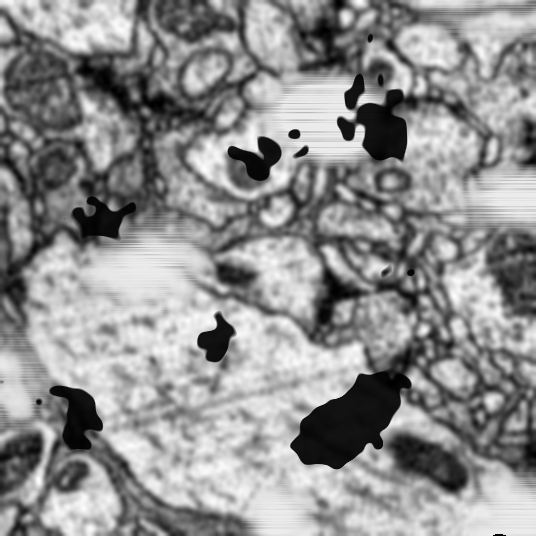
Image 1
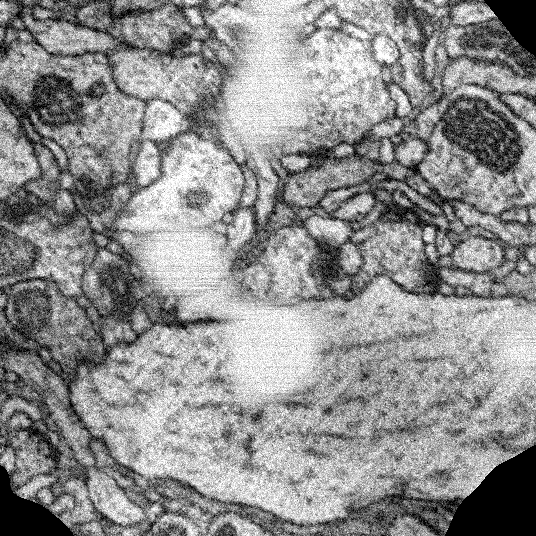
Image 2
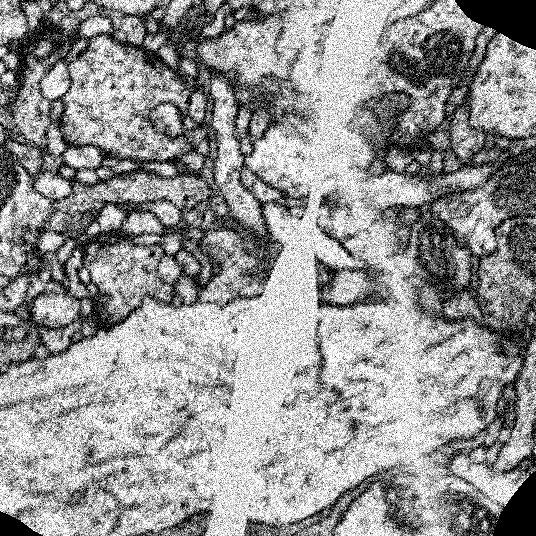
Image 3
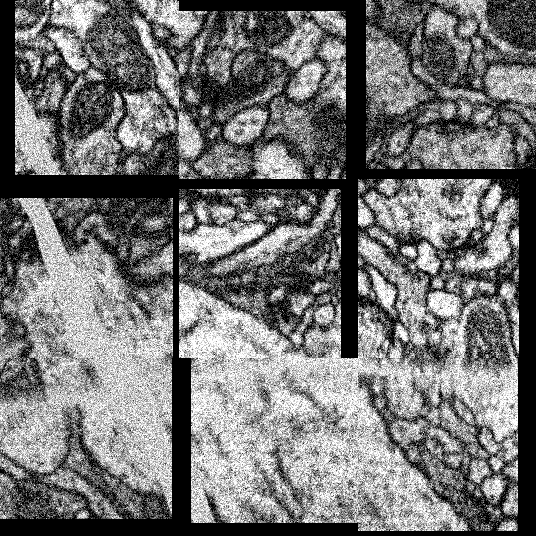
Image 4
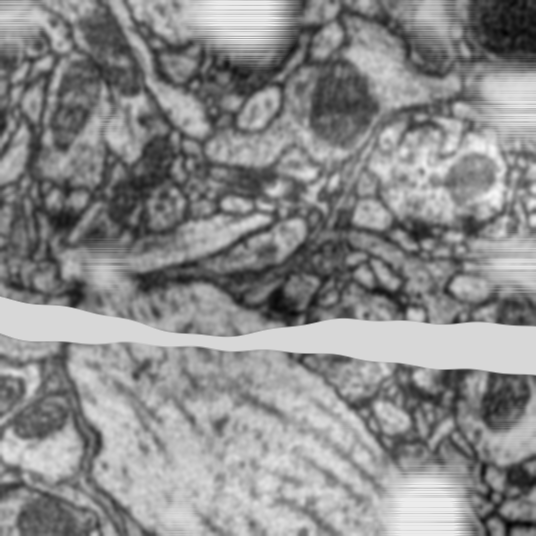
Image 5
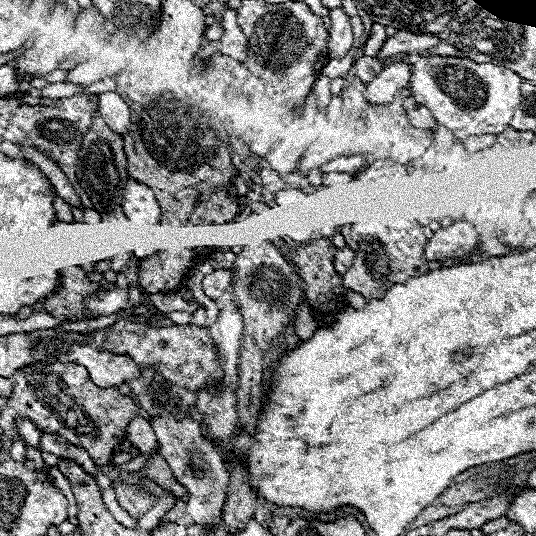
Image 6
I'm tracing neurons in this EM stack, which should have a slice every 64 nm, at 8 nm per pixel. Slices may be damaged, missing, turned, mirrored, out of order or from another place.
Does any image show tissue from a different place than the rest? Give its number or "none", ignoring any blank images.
none

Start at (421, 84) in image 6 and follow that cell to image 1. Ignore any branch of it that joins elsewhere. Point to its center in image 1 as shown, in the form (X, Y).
(510, 291)

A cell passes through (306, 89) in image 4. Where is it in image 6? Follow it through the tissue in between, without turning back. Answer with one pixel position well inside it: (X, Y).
(117, 114)

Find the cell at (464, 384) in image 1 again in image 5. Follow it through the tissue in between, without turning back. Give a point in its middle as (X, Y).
(395, 421)

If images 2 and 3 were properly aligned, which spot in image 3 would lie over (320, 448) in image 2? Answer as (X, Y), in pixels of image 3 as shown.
(283, 450)

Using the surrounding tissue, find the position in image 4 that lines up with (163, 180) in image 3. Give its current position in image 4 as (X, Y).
(367, 237)

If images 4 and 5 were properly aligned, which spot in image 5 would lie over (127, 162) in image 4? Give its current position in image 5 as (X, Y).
(118, 163)

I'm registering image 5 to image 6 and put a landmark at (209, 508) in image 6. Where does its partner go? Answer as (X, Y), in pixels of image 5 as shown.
(43, 284)

